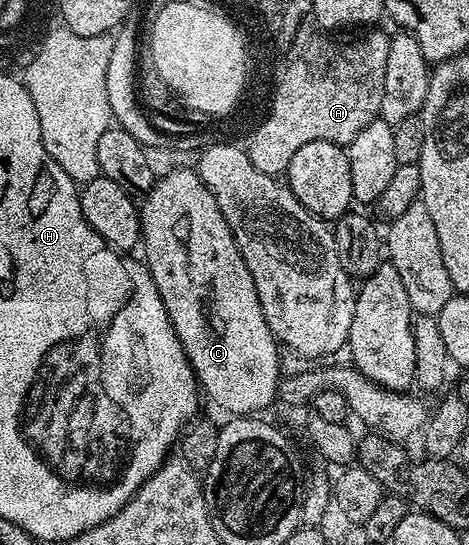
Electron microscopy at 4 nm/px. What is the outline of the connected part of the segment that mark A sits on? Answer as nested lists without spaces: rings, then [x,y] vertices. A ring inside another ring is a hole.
[[[369,30],[366,36],[357,36],[354,40],[345,38],[337,46],[324,45],[318,39],[313,43],[313,49],[309,49],[305,56],[298,60],[297,65],[289,68],[288,75],[285,75],[284,83],[281,83],[280,91],[276,94],[276,101],[268,109],[269,112],[265,116],[265,121],[258,126],[253,132],[253,137],[247,143],[247,151],[251,162],[255,166],[255,170],[259,170],[263,174],[277,178],[282,174],[288,173],[289,163],[295,154],[295,150],[299,150],[299,146],[307,146],[307,142],[331,142],[332,144],[340,144],[347,146],[355,138],[355,134],[359,134],[359,130],[363,130],[363,126],[367,126],[373,120],[378,119],[381,115],[381,103],[383,102],[383,78],[387,74],[387,54],[389,53],[390,33],[373,32],[377,30]]]

